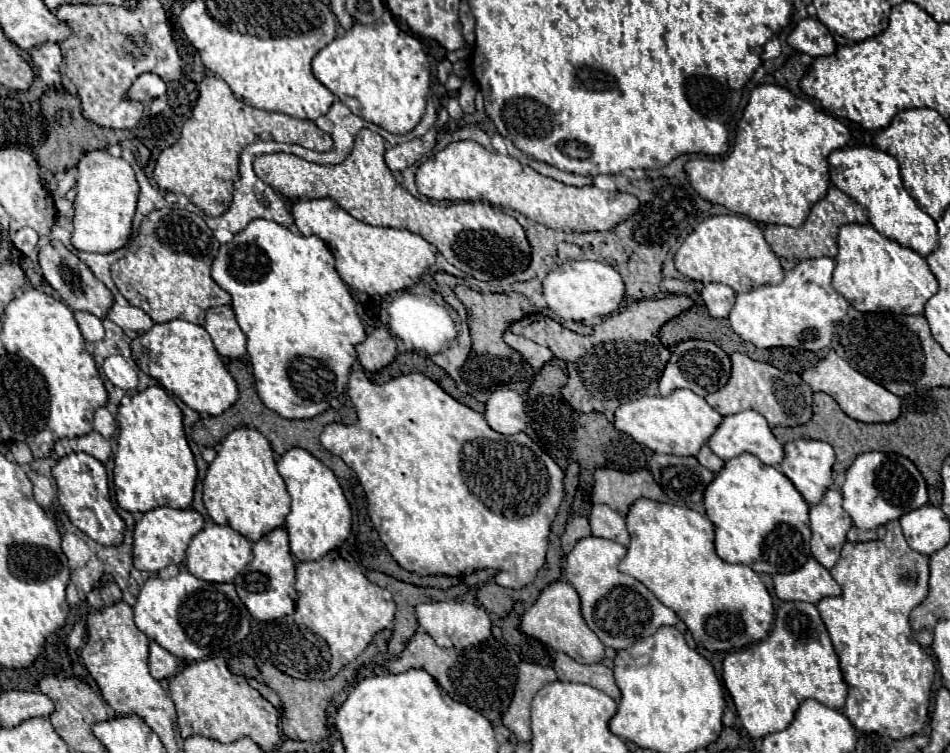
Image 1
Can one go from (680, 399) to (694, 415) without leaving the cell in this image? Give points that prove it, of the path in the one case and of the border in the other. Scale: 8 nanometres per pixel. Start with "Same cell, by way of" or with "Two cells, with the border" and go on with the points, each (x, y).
Same cell, by way of (691, 408)

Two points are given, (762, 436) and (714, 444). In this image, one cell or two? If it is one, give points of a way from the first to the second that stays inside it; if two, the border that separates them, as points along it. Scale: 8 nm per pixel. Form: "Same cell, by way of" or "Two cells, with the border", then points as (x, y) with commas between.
Same cell, by way of (735, 422)

